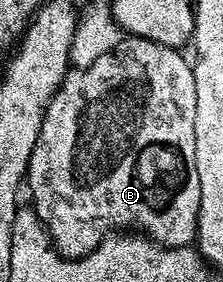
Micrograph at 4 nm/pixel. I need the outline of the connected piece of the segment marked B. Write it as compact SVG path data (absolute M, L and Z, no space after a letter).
M124 36L113 45L112 49L107 50L102 56L98 56L98 60L94 60L94 64L83 68L69 69L65 74L60 85L57 86L56 92L48 100L48 106L44 109L43 118L40 121L40 130L37 132L37 140L34 144L34 148L30 152L30 158L28 160L28 172L26 175L26 187L32 193L32 202L30 202L31 209L35 210L38 220L45 230L48 231L48 237L52 239L53 248L63 256L63 258L71 258L73 260L78 258L85 258L87 254L92 252L94 248L100 246L100 242L103 238L109 237L113 232L139 232L143 237L150 238L152 241L159 244L159 246L167 246L169 248L184 248L189 245L196 237L196 220L198 218L198 208L200 207L200 185L198 184L198 172L196 171L196 165L194 164L194 112L196 111L196 93L194 92L194 72L192 66L183 58L179 49L163 46L152 40L146 40L145 38L133 38L131 36Z

